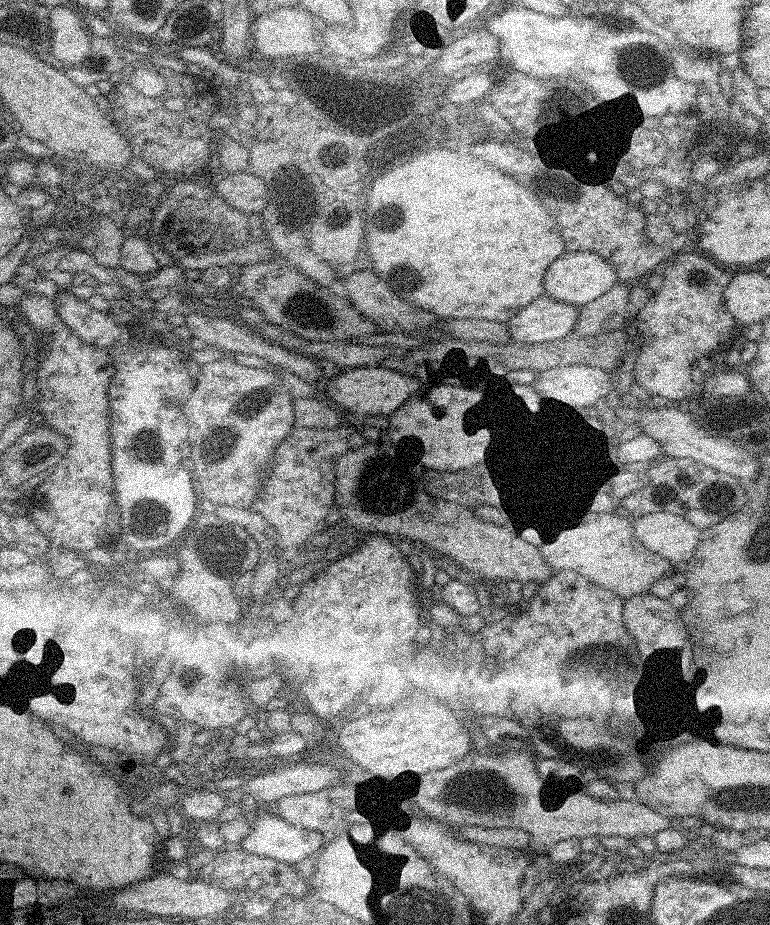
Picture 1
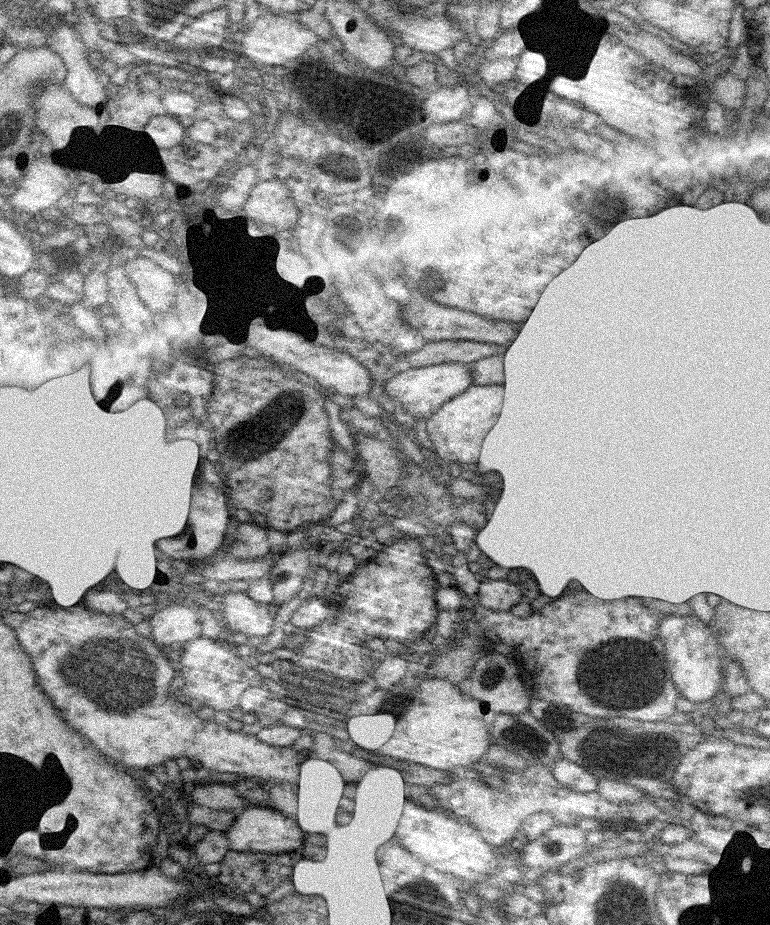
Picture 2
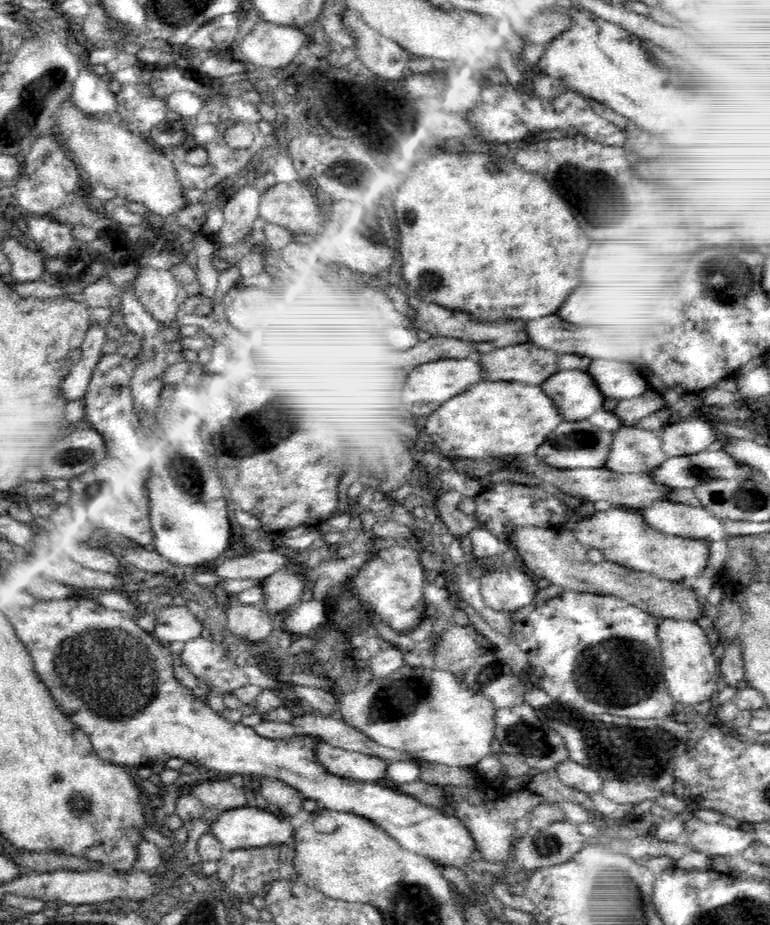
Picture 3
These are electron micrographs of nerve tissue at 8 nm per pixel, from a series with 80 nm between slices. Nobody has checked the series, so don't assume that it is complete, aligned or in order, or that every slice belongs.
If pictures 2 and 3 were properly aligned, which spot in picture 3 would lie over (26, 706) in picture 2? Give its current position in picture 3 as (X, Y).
(21, 703)

